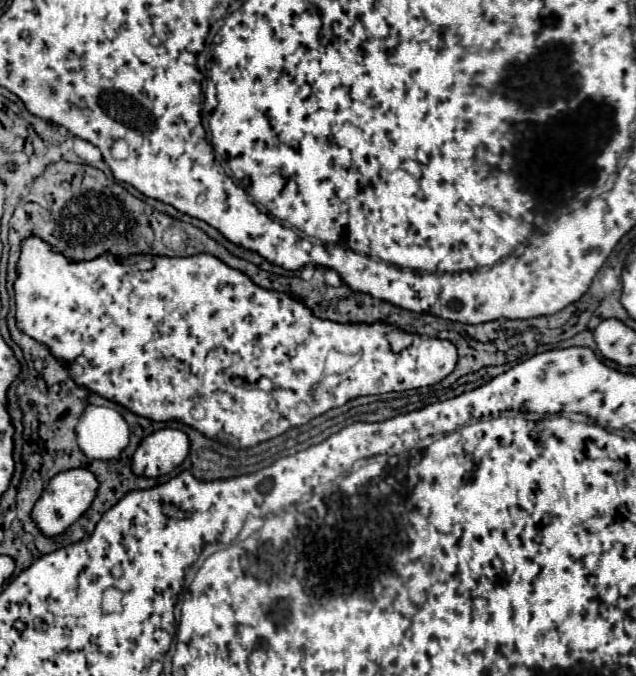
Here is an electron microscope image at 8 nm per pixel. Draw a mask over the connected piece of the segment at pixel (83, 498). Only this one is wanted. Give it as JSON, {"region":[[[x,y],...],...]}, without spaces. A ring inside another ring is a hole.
{"region":[[[71,469],[71,471],[63,471],[59,475],[55,475],[49,485],[43,489],[41,497],[37,499],[37,503],[33,505],[31,517],[35,521],[35,525],[39,527],[41,533],[47,533],[47,537],[55,537],[61,535],[69,525],[73,525],[91,505],[91,501],[95,499],[97,493],[97,479],[91,471],[87,469]]]}

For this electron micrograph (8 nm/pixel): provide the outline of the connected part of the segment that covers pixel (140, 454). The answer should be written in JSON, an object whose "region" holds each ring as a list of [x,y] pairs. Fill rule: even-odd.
{"region":[[[161,429],[141,441],[131,459],[137,477],[161,477],[171,473],[189,453],[189,439],[179,429]]]}

